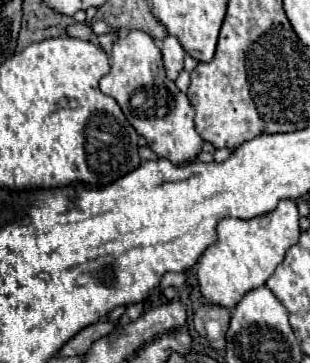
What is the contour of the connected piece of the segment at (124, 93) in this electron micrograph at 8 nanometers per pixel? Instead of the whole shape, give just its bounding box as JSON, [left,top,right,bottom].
[100,30,204,166]

